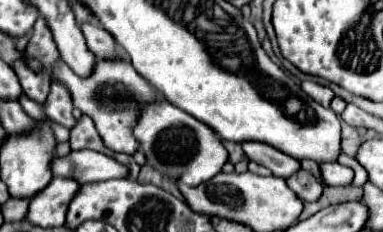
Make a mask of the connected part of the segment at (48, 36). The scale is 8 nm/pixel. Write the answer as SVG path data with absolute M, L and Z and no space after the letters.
M42 17L34 25L26 53L28 53L28 57L40 57L40 61L44 61L44 65L48 65L48 69L52 69L52 65L56 65L56 59L60 59L56 43L52 41L52 31L48 29L48 25L44 25Z

